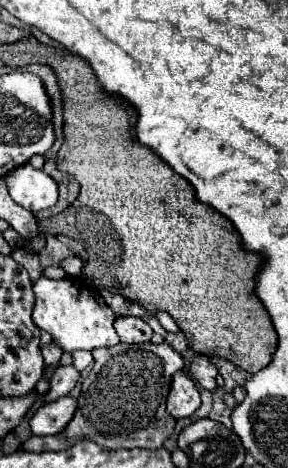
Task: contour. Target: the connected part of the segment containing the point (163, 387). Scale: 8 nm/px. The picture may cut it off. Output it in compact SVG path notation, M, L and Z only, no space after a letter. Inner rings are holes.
M119 343L113 347L93 349L95 365L83 381L79 401L87 401L87 419L77 407L75 417L63 429L63 433L51 437L31 437L23 443L25 451L61 451L73 447L77 441L91 439L93 443L107 449L161 449L171 437L175 419L165 411L165 401L171 389L173 375L183 369L183 357L169 343L143 343L127 345Z

